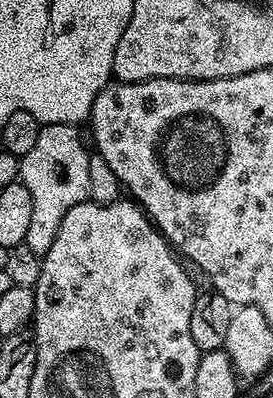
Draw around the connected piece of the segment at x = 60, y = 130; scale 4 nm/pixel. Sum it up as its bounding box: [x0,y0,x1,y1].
[20,123,91,255]

